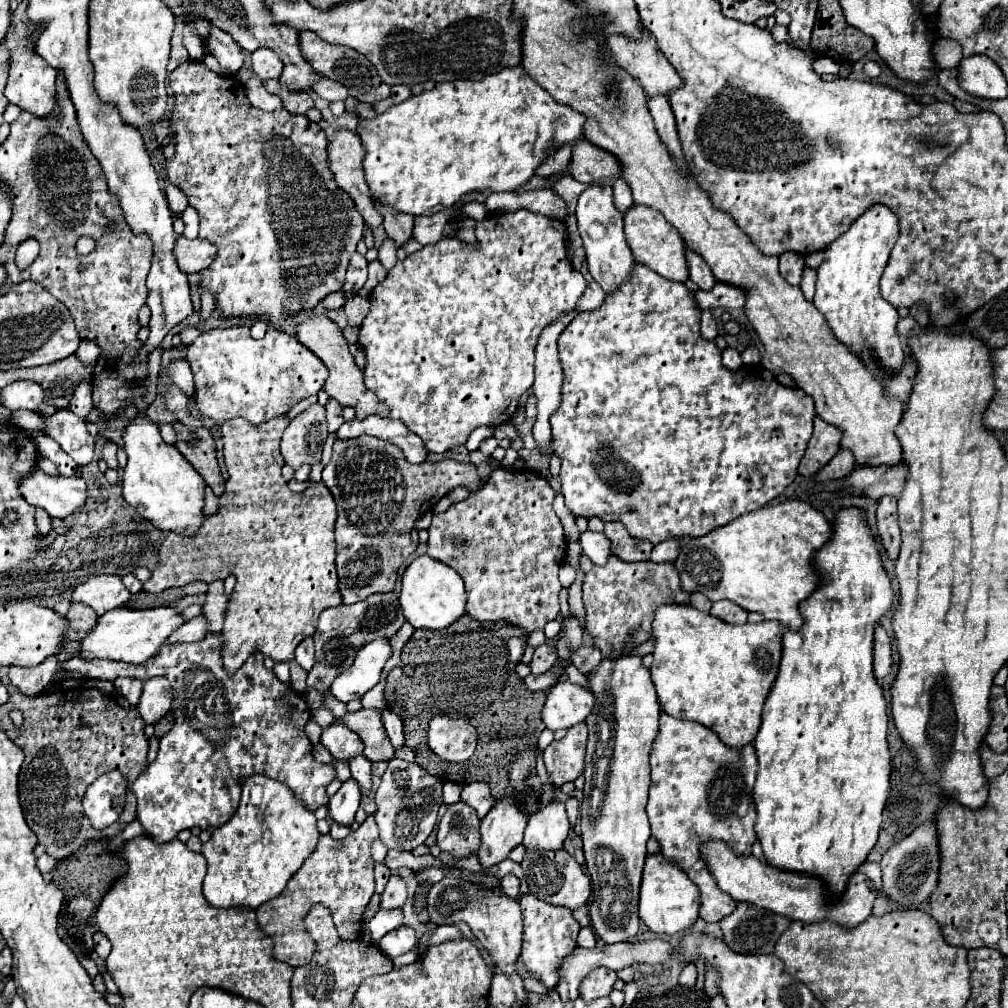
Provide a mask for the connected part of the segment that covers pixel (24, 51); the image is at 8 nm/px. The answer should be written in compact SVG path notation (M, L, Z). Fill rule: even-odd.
M19 42L17 48L11 50L11 58L9 58L9 78L5 86L5 98L25 112L47 116L53 112L55 106L55 76L57 76L55 68L51 68L35 50Z

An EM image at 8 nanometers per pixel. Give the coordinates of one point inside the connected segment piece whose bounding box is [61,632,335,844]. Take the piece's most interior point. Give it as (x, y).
(226, 727)

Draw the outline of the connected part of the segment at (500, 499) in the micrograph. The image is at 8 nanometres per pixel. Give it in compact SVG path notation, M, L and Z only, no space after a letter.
M497 468L489 480L467 500L451 504L447 512L433 514L429 526L429 556L457 570L467 590L467 614L481 622L509 622L527 632L541 630L549 620L555 620L559 612L559 590L557 578L559 566L565 554L563 526L553 510L555 492L547 480L531 470Z

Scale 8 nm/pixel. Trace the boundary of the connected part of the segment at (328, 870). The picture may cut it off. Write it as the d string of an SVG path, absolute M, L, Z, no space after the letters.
M373 814L365 818L365 822L351 832L343 840L335 840L331 834L321 834L317 848L303 862L303 866L291 876L285 890L271 898L269 902L257 908L259 928L273 938L275 942L275 958L287 962L289 966L305 966L309 964L315 942L303 930L303 918L311 904L321 902L331 910L333 922L337 926L339 938L355 940L361 932L361 916L365 906L373 896L373 868L375 862L371 858L371 844L379 838L379 830Z

